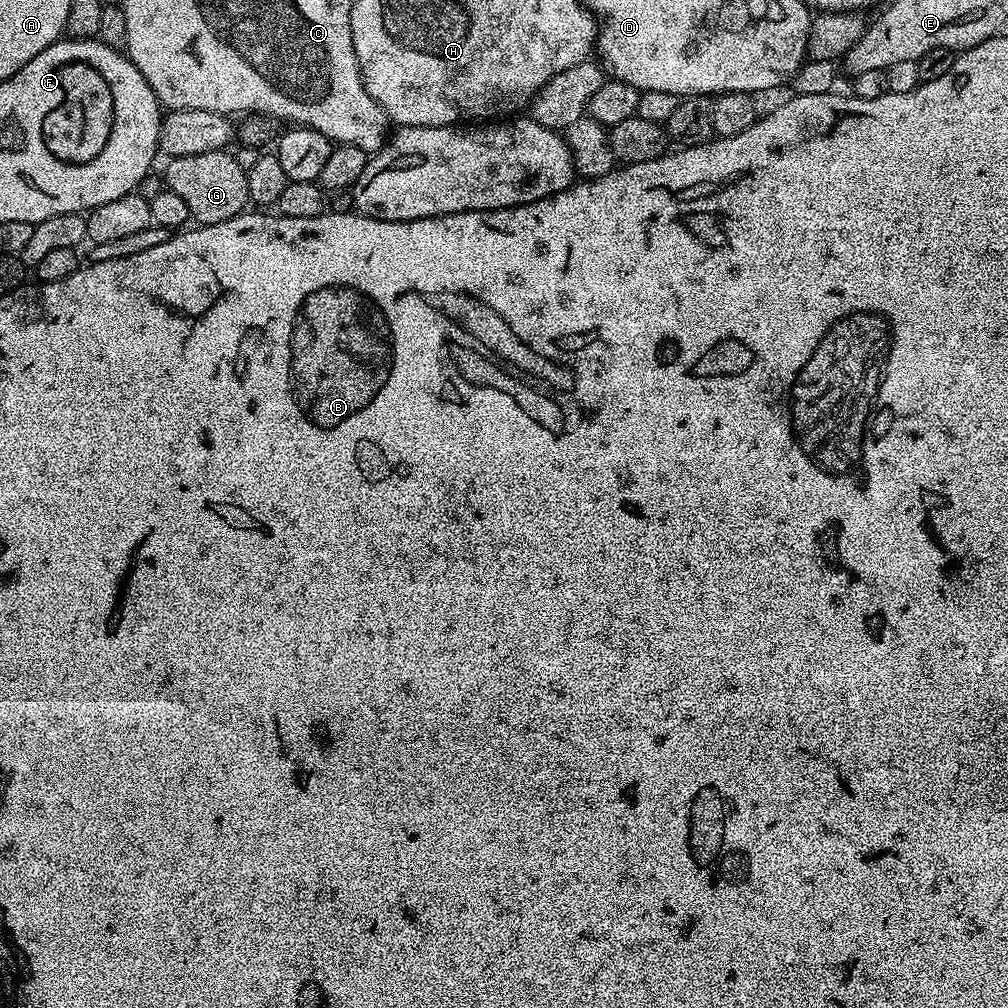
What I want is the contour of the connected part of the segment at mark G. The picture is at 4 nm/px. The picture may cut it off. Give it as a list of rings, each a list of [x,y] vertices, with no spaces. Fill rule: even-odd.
[[[231,151],[173,156],[167,163],[164,170],[162,169],[163,183],[170,190],[174,190],[174,194],[180,195],[185,200],[192,220],[197,225],[226,222],[239,216],[249,207],[246,169],[238,166],[236,157]]]

